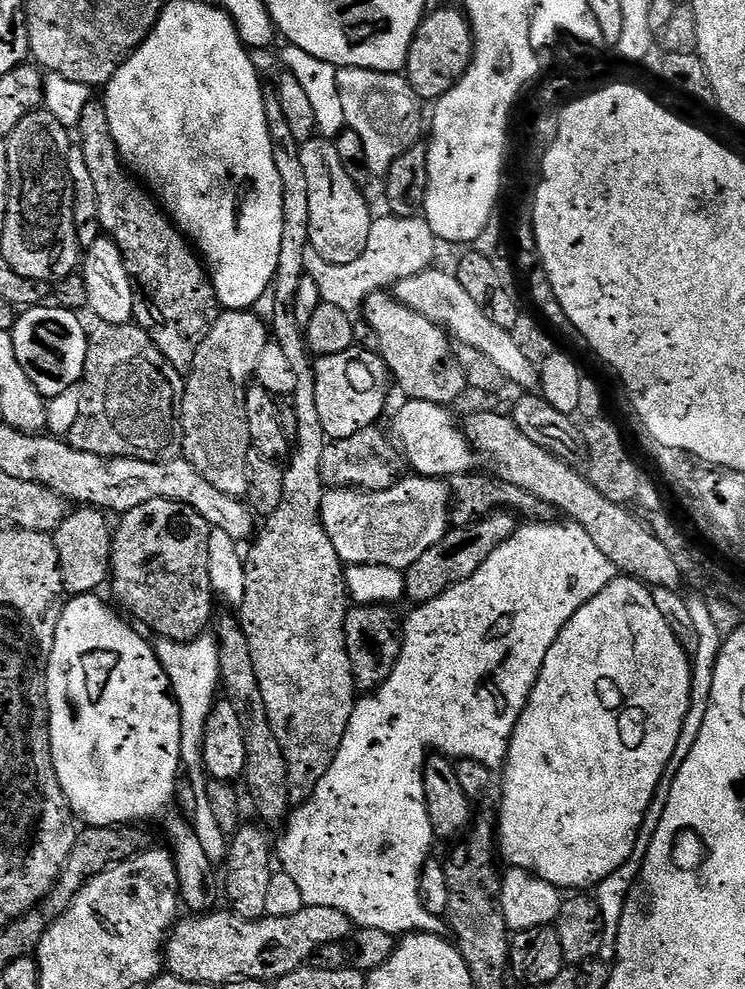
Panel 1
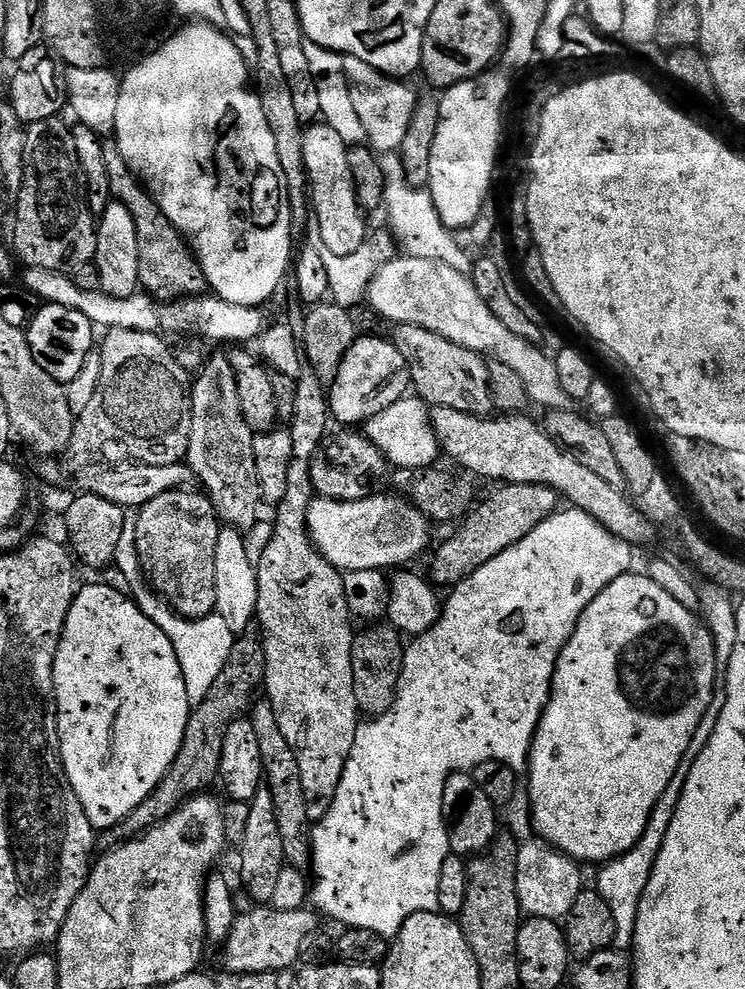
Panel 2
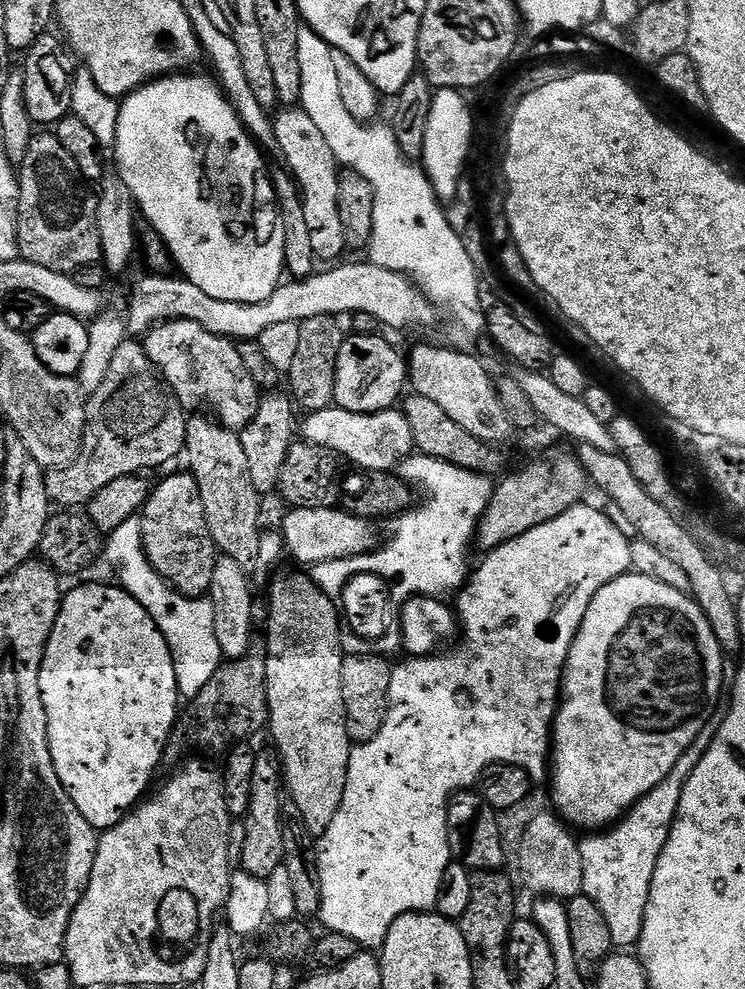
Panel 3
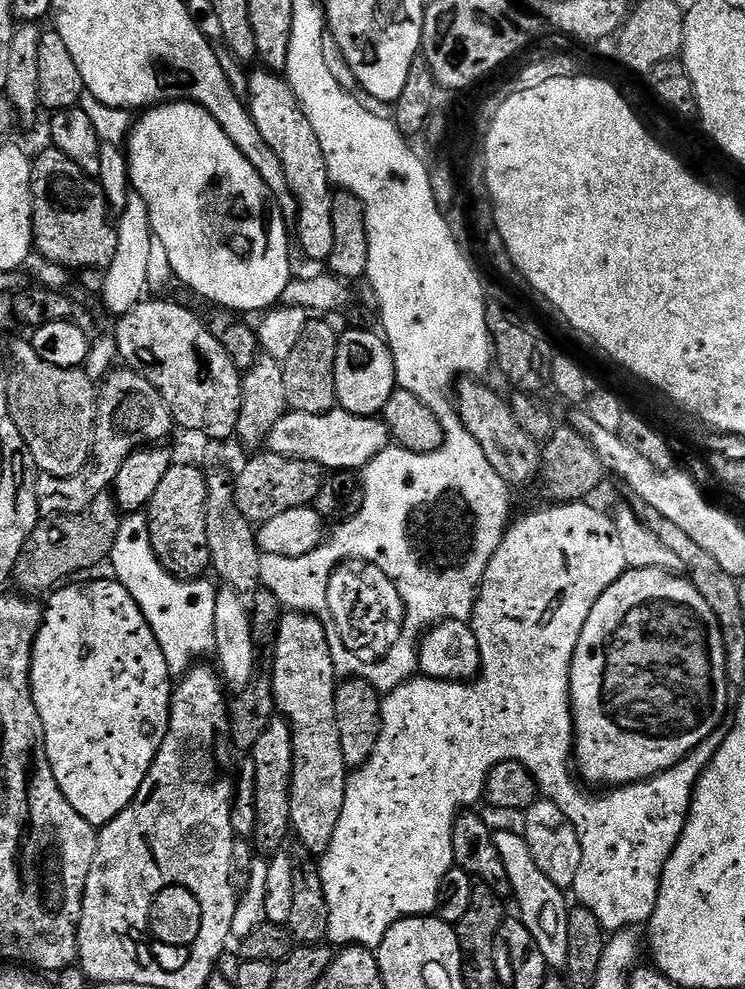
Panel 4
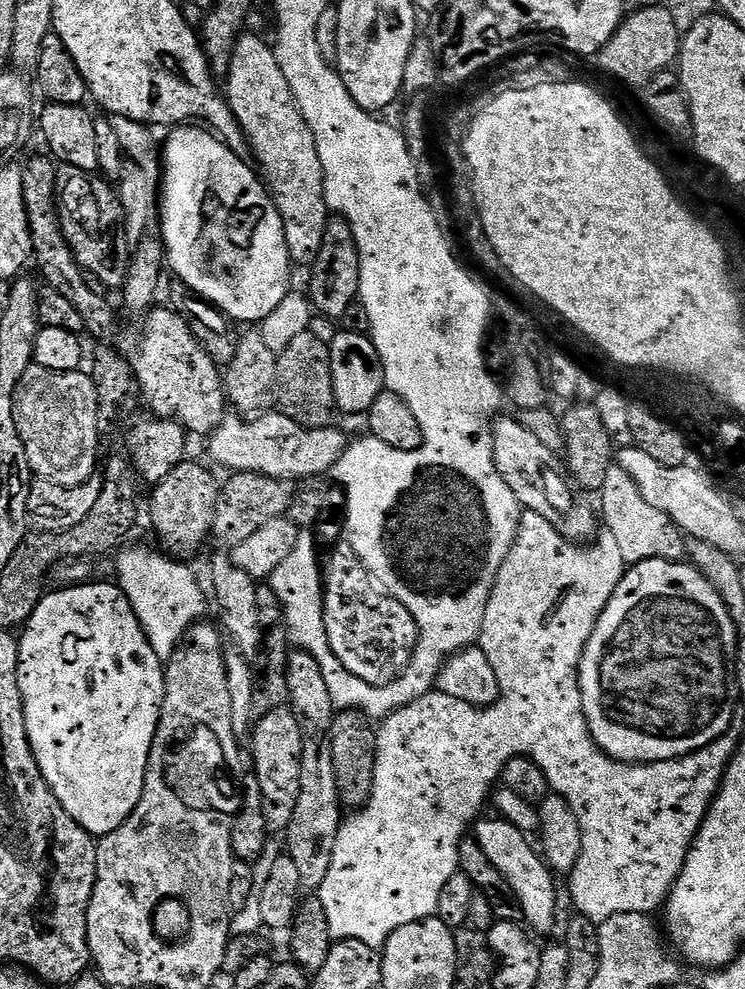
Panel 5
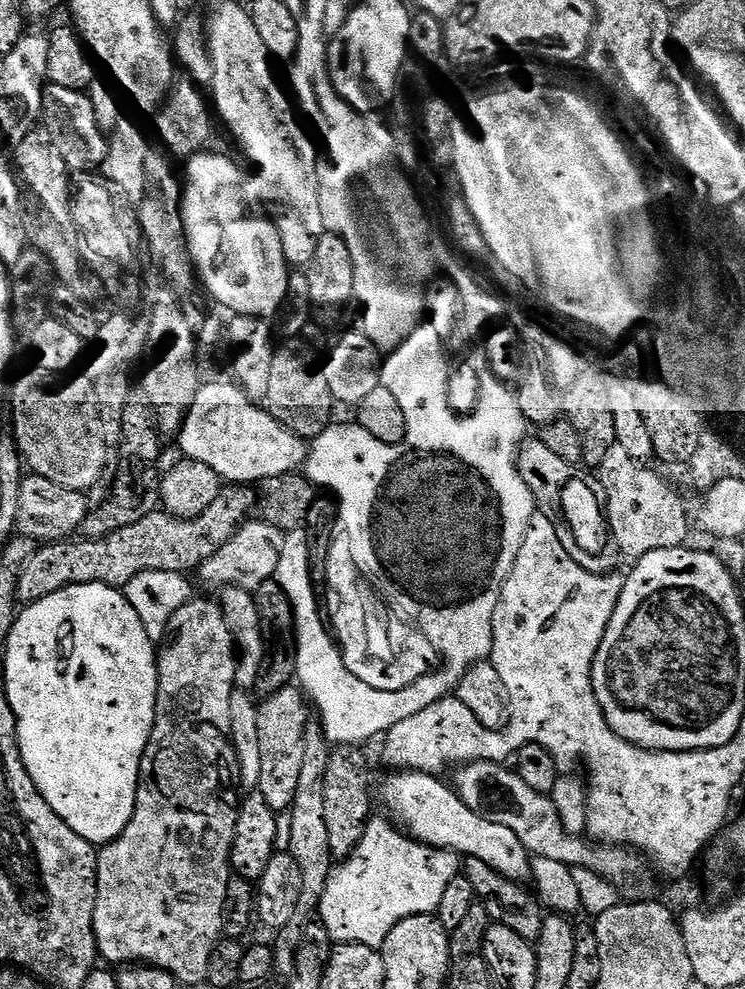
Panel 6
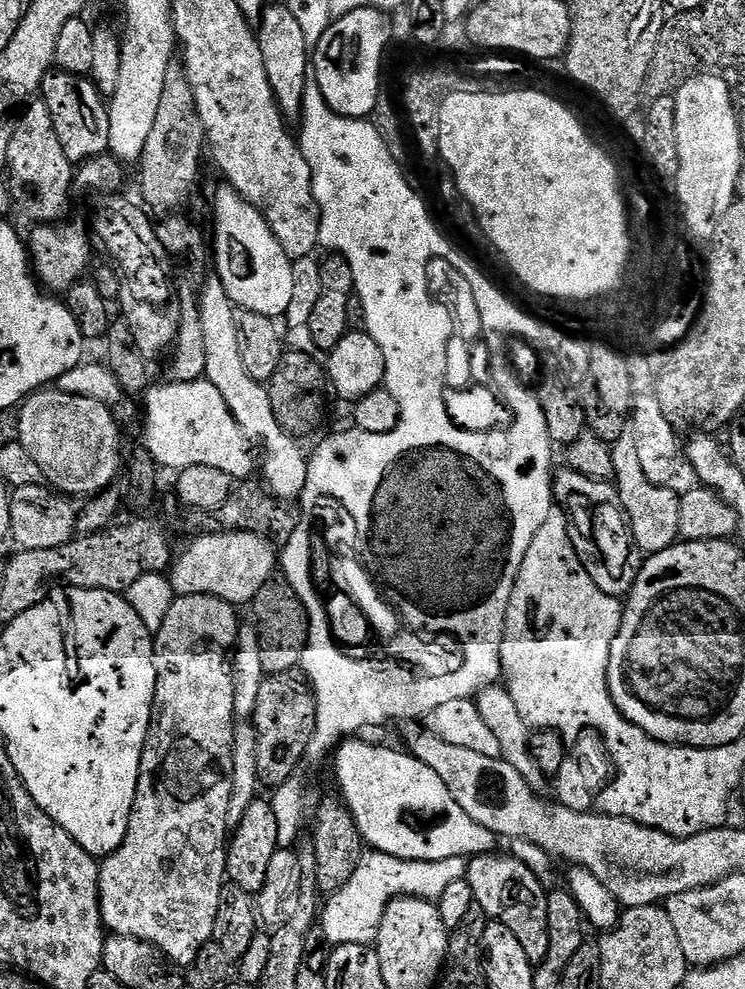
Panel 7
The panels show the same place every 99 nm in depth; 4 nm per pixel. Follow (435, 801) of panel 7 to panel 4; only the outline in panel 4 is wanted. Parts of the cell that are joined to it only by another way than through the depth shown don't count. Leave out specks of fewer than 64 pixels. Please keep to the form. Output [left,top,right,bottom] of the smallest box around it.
[495,831,570,969]

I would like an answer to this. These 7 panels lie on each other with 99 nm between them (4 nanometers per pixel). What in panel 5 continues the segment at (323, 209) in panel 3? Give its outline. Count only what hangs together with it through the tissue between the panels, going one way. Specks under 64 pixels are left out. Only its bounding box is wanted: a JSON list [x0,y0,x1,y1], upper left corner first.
[226,34,330,268]

